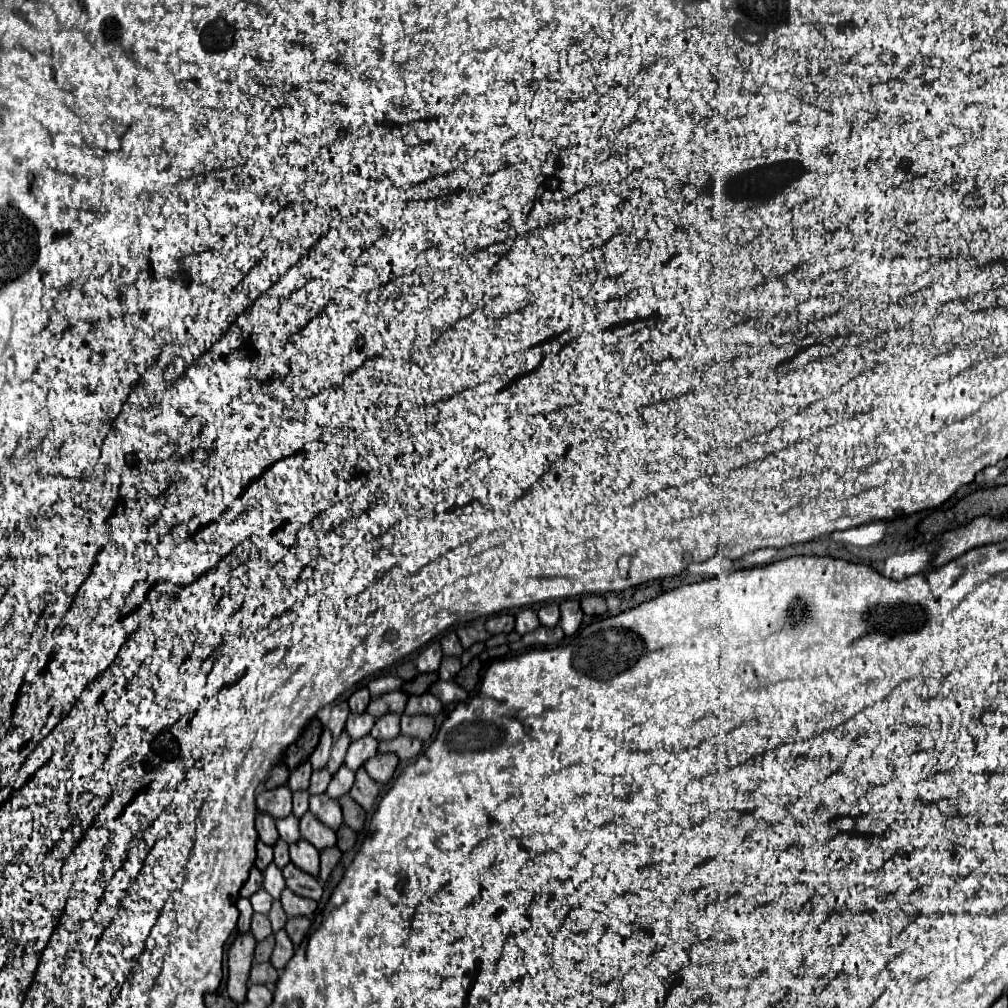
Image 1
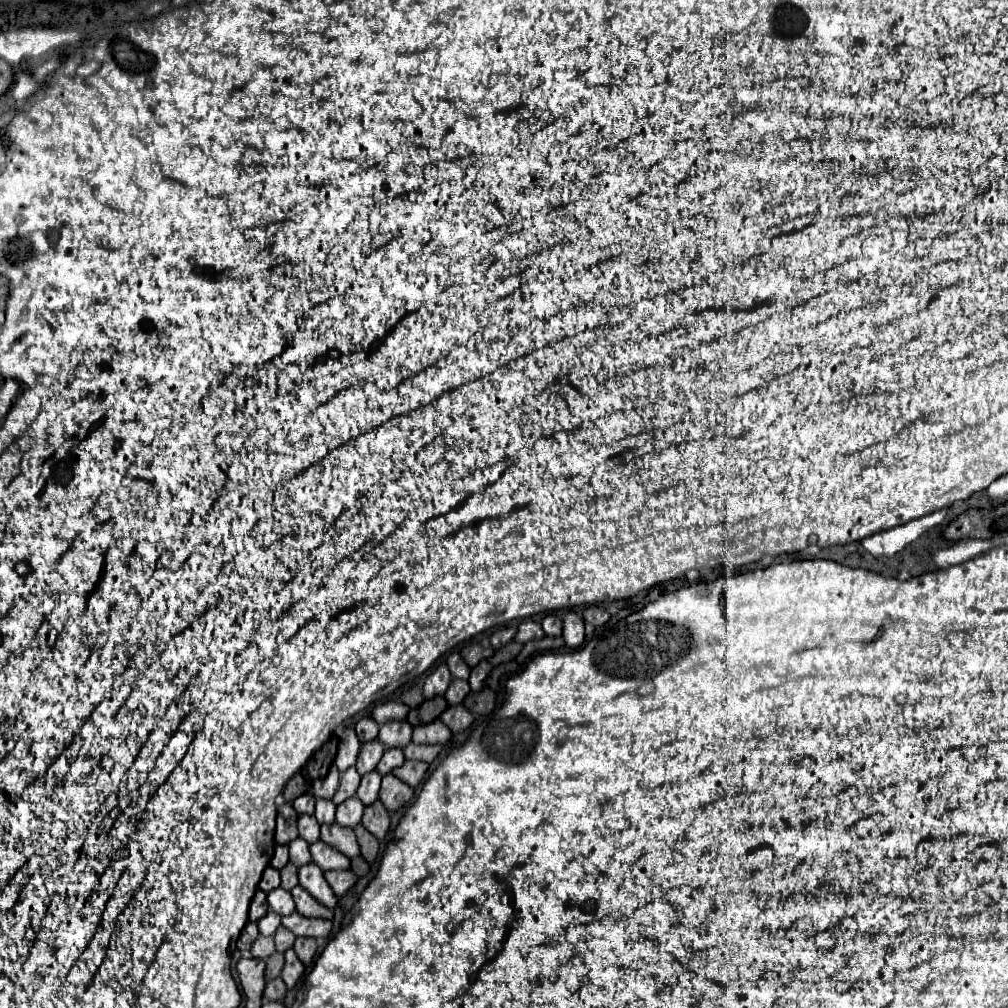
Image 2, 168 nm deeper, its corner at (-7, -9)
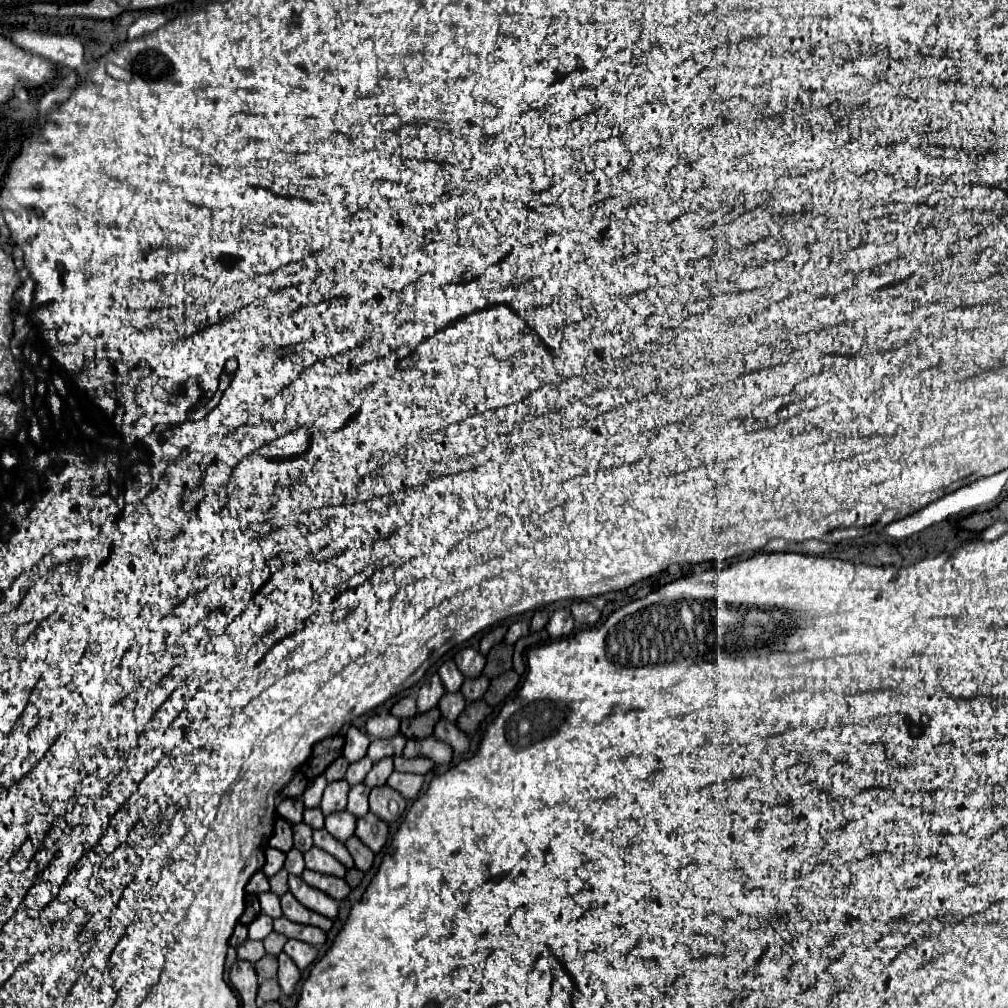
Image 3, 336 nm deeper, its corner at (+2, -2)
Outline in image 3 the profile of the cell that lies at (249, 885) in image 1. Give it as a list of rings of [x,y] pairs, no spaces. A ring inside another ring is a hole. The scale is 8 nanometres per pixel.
[[[246,895],[246,909],[240,917],[240,923],[242,925],[250,925],[258,915],[260,915],[260,903],[258,903],[258,897],[256,895]]]

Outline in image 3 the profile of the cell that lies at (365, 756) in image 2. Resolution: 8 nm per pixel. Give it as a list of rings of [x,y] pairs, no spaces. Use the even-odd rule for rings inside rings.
[[[368,757],[360,759],[360,763],[352,763],[352,765],[348,767],[348,773],[346,773],[348,785],[352,787],[352,785],[358,785],[358,783],[362,783],[362,781],[364,781],[364,777],[368,775],[368,771],[372,769],[372,765],[374,765],[374,763],[372,763]]]

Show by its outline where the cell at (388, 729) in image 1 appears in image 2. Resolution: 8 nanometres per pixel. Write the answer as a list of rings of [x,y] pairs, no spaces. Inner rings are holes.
[[[397,746],[397,748],[387,748],[385,754],[383,754],[383,758],[381,758],[379,764],[377,764],[377,770],[381,770],[381,774],[387,774],[387,772],[391,772],[393,768],[401,766],[403,760],[405,760],[405,756],[403,756],[403,750],[401,750],[399,746]]]

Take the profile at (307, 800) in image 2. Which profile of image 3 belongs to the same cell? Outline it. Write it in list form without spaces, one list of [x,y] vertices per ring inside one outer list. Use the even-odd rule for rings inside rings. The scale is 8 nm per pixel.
[[[284,799],[284,801],[278,805],[276,813],[278,813],[282,819],[286,819],[290,825],[296,825],[296,823],[302,821],[304,805],[300,803],[300,799]]]

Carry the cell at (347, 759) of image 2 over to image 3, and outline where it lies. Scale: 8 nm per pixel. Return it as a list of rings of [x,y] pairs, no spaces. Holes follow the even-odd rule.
[[[338,757],[328,769],[326,769],[326,779],[328,779],[328,783],[334,783],[334,781],[340,781],[340,779],[344,779],[344,775],[346,775],[346,769],[348,769],[348,761],[344,759],[344,757]]]

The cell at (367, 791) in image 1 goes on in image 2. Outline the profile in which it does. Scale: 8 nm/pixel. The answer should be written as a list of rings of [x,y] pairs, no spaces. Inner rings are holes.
[[[375,800],[369,806],[365,806],[361,824],[367,830],[371,830],[371,834],[375,834],[379,840],[383,840],[385,834],[387,834],[387,830],[389,830],[389,814],[387,814],[385,806],[379,800]]]

